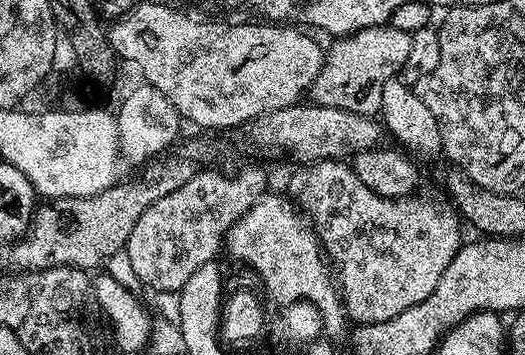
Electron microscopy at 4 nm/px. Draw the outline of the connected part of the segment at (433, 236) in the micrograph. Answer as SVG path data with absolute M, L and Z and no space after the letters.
M321 159L297 168L288 179L287 194L310 220L320 246L334 268L344 314L351 322L353 319L353 324L390 321L434 293L434 285L438 285L442 273L446 273L446 265L450 265L462 246L462 223L455 210L447 211L432 199L382 197L366 189L344 161Z

